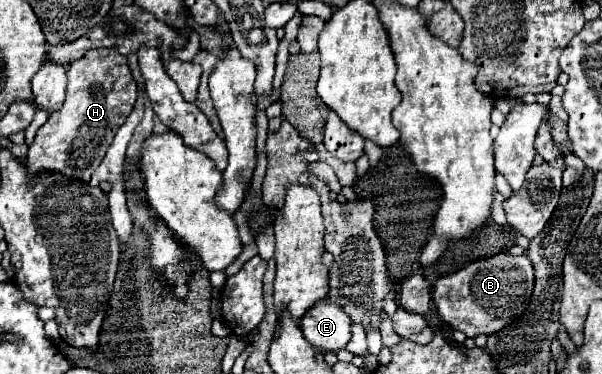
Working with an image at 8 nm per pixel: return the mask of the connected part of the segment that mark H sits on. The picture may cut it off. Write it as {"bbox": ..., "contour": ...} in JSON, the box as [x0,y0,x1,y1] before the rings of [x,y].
{"bbox":[25,48,137,182],"contour":[[[93,48],[83,58],[73,60],[67,68],[65,102],[59,110],[53,110],[49,120],[39,128],[25,158],[27,170],[31,174],[51,170],[89,182],[119,126],[131,114],[135,98],[137,82],[133,80],[129,62],[113,48]]]}

